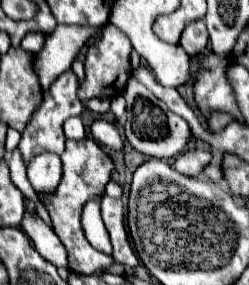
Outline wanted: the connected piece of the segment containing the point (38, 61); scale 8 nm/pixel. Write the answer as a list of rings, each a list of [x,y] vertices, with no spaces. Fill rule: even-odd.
[[[57,25],[57,29],[45,39],[43,49],[33,57],[33,69],[41,87],[49,87],[55,75],[71,67],[79,49],[101,31],[101,28]]]

